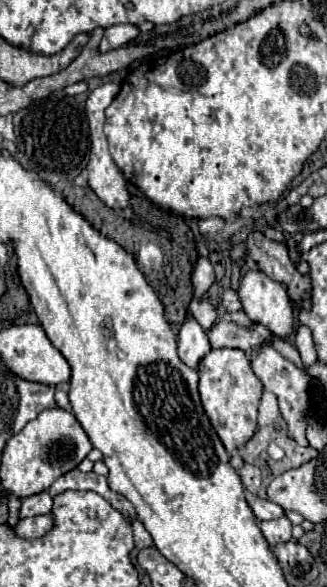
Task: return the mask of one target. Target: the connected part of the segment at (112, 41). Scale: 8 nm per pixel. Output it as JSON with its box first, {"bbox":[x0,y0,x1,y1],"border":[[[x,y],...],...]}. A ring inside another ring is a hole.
{"bbox":[100,25,140,51],"border":[[[112,25],[104,31],[104,37],[100,41],[100,51],[118,49],[118,47],[130,43],[132,39],[136,39],[138,33],[140,31],[136,25]]]}

